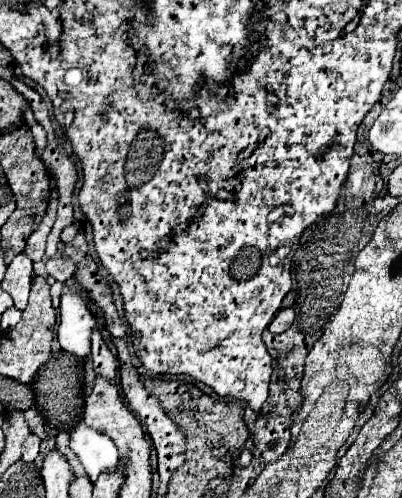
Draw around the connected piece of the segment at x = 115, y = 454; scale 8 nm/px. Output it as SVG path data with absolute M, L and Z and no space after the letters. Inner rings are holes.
M83 418L75 422L71 430L71 450L79 456L79 462L87 470L91 482L95 482L101 472L115 468L119 460L119 450L115 442L103 432L87 426Z

